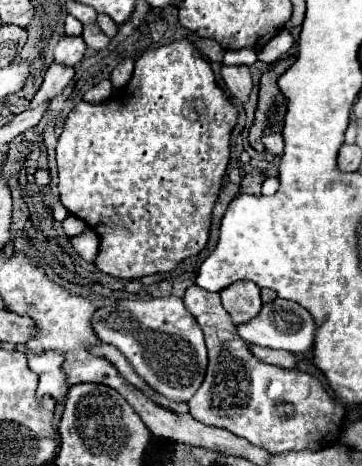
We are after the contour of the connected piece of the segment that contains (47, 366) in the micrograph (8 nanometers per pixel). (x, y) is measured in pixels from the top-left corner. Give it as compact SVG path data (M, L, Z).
M21 348L29 356L29 368L39 374L39 388L37 396L49 394L57 402L65 402L67 396L67 386L65 386L65 376L61 372L61 362L63 356L57 352L47 352L47 354L31 354L27 348Z

